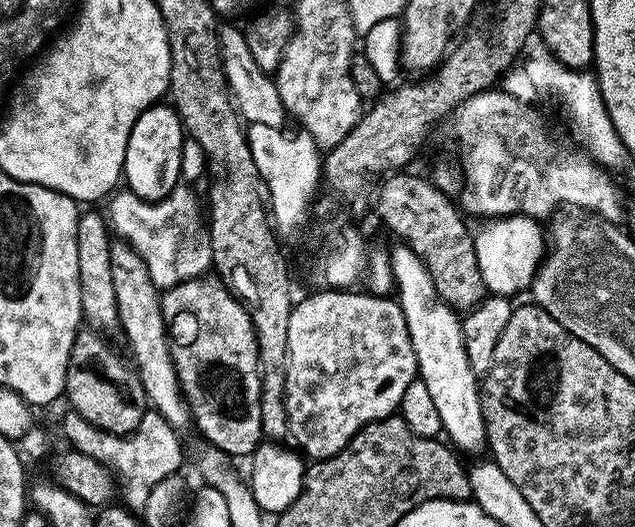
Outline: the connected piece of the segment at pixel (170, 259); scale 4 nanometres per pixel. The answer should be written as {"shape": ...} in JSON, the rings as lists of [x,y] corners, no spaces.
{"shape":[[[178,184],[162,200],[148,202],[133,190],[120,188],[107,203],[106,217],[111,229],[139,252],[150,272],[150,280],[161,291],[207,275],[213,269],[206,214],[200,211],[200,202],[192,190],[195,189],[191,185]]]}

